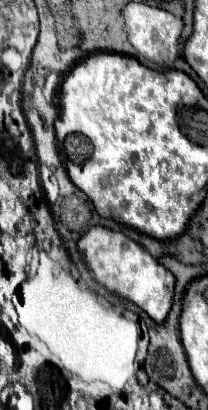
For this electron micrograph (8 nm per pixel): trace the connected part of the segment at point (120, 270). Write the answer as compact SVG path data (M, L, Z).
M103 226L89 228L81 236L79 246L83 246L83 256L85 256L87 268L91 270L93 278L101 286L105 286L109 292L119 294L121 298L131 300L143 312L147 312L149 318L155 322L163 322L167 318L167 312L171 310L171 304L173 304L175 278L147 250L143 250L137 242L133 242L125 234L113 232Z

